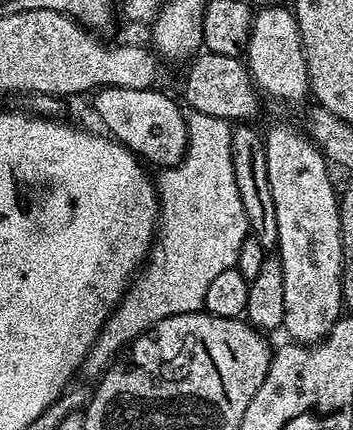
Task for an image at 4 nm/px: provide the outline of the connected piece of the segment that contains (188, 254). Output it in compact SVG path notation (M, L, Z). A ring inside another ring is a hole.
M194 112L188 113L186 120L187 152L180 162L166 167L160 173L163 175L157 178L159 225L155 241L151 243L151 253L147 255L119 305L107 317L107 323L103 325L103 330L83 362L82 377L95 380L106 374L114 363L111 361L122 350L124 353L135 339L152 330L161 320L178 314L200 313L205 292L209 292L209 284L220 272L236 269L238 253L249 237L245 207L241 205L241 192L237 192L237 176L233 172L232 123L226 118Z

